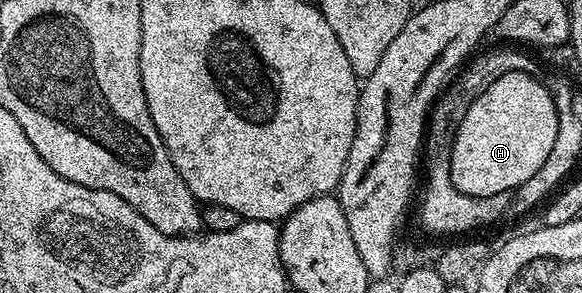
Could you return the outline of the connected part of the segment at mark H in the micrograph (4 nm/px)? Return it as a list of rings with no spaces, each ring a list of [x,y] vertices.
[[[529,72],[504,74],[468,106],[450,147],[456,190],[473,196],[512,193],[543,166],[558,134],[558,115],[549,87],[536,77]]]

